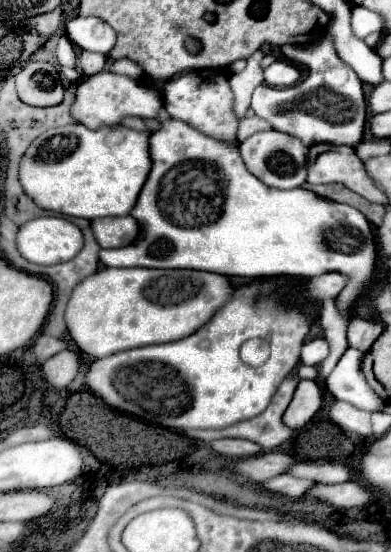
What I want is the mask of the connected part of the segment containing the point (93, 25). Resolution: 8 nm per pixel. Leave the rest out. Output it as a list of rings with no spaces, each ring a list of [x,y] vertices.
[[[77,16],[69,20],[65,26],[65,36],[81,50],[101,52],[101,54],[107,54],[109,50],[113,50],[117,42],[117,32],[107,22],[95,16],[89,16],[89,18]]]

